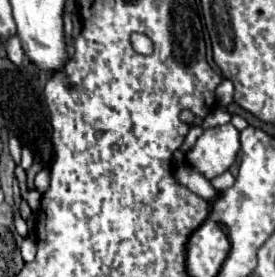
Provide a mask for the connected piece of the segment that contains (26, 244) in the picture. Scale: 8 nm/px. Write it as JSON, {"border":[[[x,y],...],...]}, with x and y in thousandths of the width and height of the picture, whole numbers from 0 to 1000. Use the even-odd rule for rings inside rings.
{"border":[[[95,856],[73,884],[73,906],[80,906],[87,942],[116,942],[131,928],[131,870],[116,856]]]}

